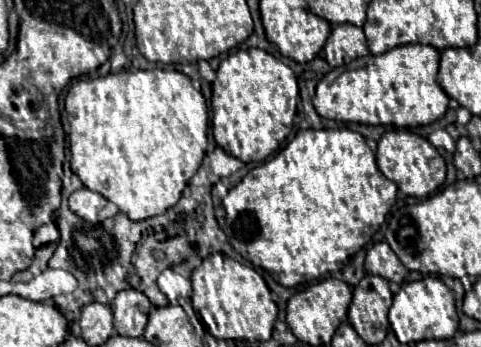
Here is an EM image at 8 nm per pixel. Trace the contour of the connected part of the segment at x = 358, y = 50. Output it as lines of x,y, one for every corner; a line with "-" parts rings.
352,24
334,26
334,30
330,32
326,46
324,46
324,58
328,60
328,64
332,68
350,64
352,60
368,56
368,54
370,54
370,50
368,50
362,28
352,26

